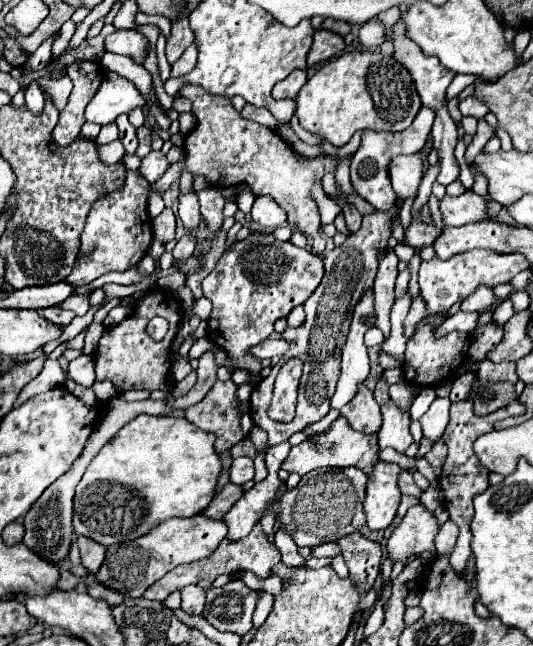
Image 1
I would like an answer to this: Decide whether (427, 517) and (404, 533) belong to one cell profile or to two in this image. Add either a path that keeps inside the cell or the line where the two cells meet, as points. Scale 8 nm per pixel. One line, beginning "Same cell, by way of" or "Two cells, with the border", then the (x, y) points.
Same cell, by way of (414, 522)

